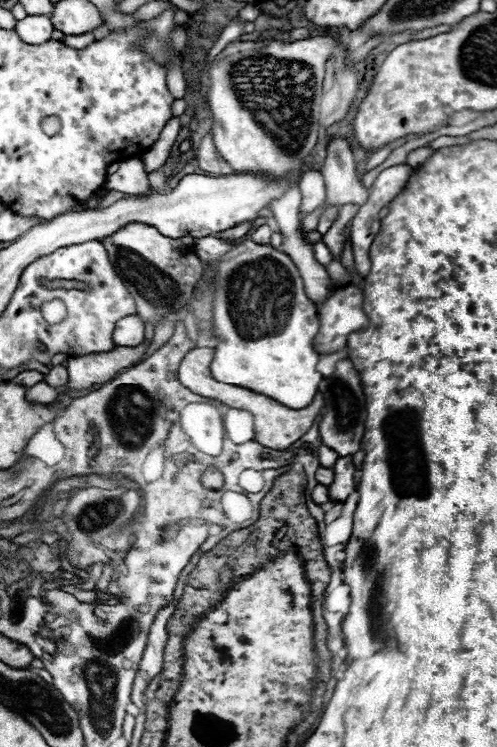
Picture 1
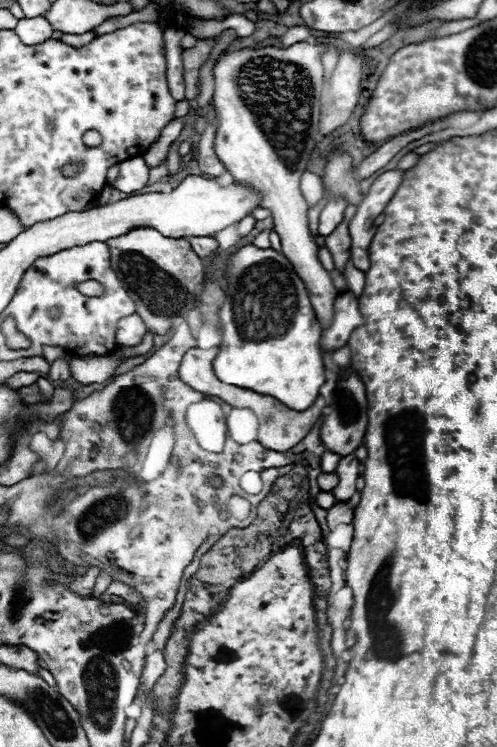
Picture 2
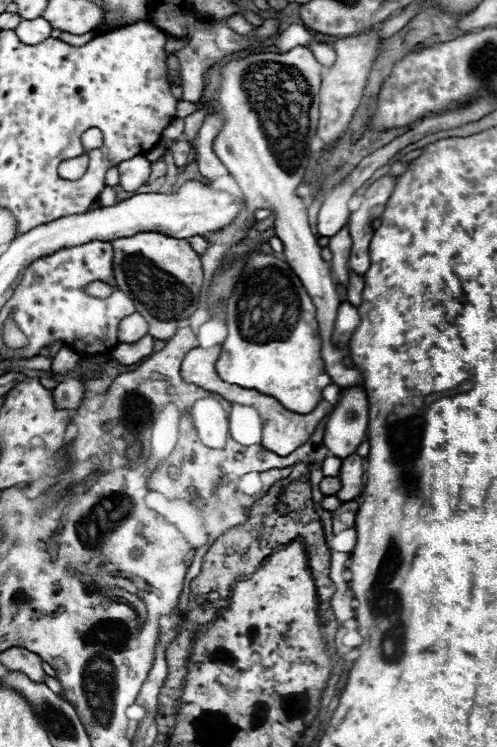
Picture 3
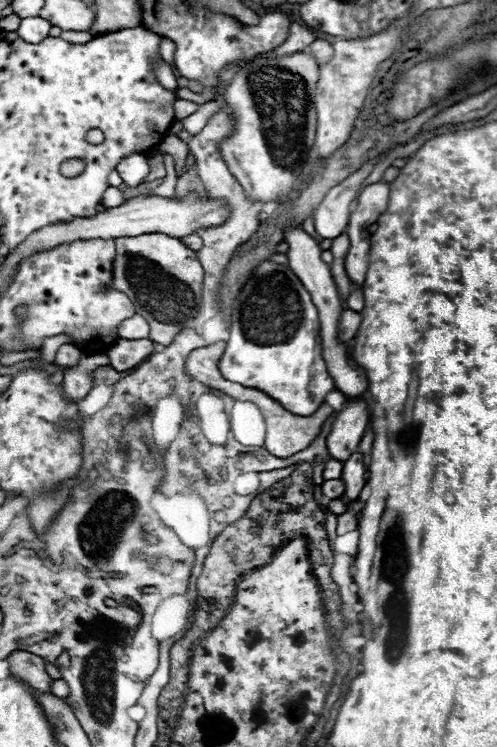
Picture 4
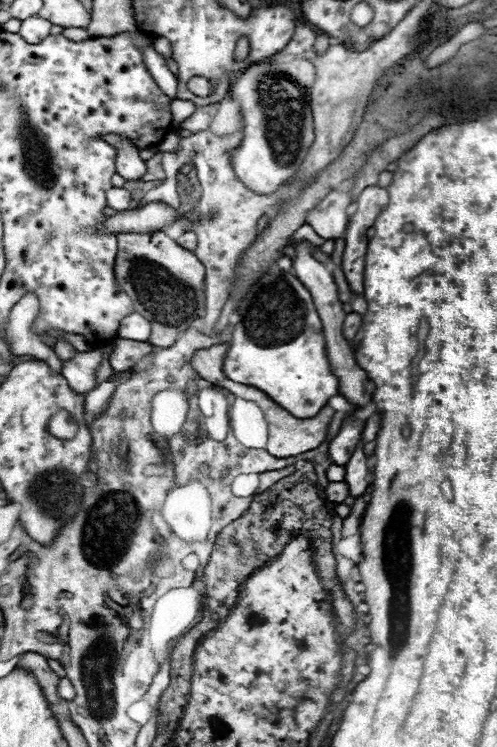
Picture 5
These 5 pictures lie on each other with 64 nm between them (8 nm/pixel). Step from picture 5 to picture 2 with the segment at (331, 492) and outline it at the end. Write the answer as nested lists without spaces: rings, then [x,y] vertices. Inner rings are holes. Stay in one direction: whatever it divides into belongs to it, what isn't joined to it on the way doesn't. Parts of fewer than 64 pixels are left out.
[[[322,472],[322,474],[318,476],[318,486],[320,486],[324,492],[330,492],[336,484],[338,484],[338,476],[336,476],[334,472],[330,472],[330,474]]]

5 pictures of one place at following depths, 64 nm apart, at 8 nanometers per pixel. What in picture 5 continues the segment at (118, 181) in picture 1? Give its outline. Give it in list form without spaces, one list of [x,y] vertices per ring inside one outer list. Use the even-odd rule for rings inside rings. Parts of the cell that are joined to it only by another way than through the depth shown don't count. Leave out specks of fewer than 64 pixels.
[[[107,134],[101,137],[102,140],[118,146],[118,156],[116,156],[116,172],[124,180],[140,180],[146,174],[146,162],[140,158],[138,148],[118,136]]]

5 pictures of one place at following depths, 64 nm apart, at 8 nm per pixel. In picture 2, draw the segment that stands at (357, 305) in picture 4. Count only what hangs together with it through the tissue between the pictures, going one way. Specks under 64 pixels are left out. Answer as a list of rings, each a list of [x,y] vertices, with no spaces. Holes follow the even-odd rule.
[[[350,258],[346,262],[346,266],[344,266],[344,276],[348,280],[348,290],[354,292],[354,296],[362,296],[362,290],[364,290],[364,272],[354,268]]]

